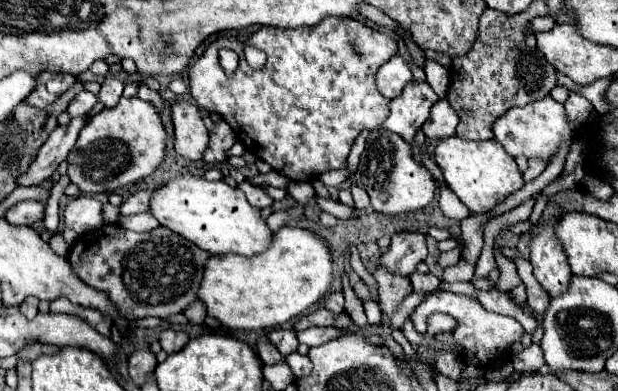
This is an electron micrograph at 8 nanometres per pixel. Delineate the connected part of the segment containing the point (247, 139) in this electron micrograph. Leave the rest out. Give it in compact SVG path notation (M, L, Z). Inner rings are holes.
M324 19L318 27L300 29L280 29L262 27L250 37L250 45L262 49L268 61L262 69L252 69L244 58L244 45L238 37L216 39L200 59L190 63L188 87L196 103L218 113L234 131L238 141L254 153L258 159L266 161L272 169L288 177L290 181L314 181L320 173L346 167L346 157L354 139L364 129L376 129L388 117L388 99L384 99L376 85L374 75L384 61L396 55L396 41L384 33L378 33L356 19ZM352 45L358 45L360 53L354 53ZM218 49L232 49L238 53L240 63L232 75L226 75L218 63Z

